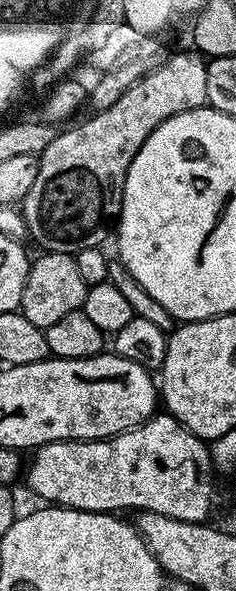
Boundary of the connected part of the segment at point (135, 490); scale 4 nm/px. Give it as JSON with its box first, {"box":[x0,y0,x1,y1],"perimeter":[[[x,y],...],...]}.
{"box":[23,413,217,523],"perimeter":[[[168,413],[154,414],[153,418],[146,423],[140,423],[138,427],[132,427],[129,431],[124,431],[118,435],[113,435],[109,439],[74,439],[64,443],[49,443],[45,447],[38,447],[32,452],[33,460],[28,460],[27,470],[24,472],[23,479],[29,482],[29,487],[35,494],[49,505],[58,507],[74,507],[77,511],[104,511],[106,513],[140,513],[150,511],[151,513],[161,513],[163,517],[171,517],[175,521],[191,521],[192,523],[206,522],[213,511],[213,498],[217,495],[217,487],[213,484],[215,472],[213,462],[209,456],[209,448],[202,440],[182,425],[180,421],[174,419]]]}

